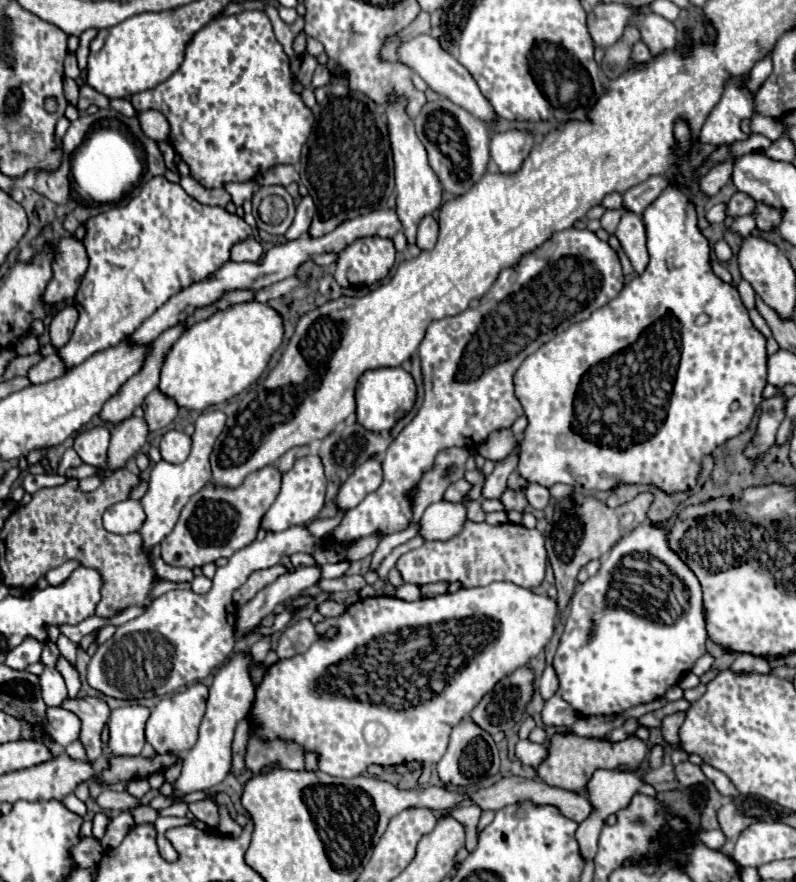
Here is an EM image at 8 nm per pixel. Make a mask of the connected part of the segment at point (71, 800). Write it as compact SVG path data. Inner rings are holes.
M74 794L66 796L61 801L70 811L83 817L87 813L87 807L84 802L79 800Z

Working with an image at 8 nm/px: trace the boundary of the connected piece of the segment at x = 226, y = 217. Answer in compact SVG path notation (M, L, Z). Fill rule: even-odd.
M154 176L146 184L140 186L140 194L130 200L130 204L122 208L112 208L96 218L86 222L86 238L84 246L90 258L88 272L74 296L74 306L80 314L78 324L70 342L60 350L60 356L68 364L68 368L82 364L96 352L118 346L122 338L130 336L146 318L152 316L168 298L192 286L194 282L202 282L210 278L218 268L222 268L230 260L230 250L236 242L244 242L254 236L254 230L246 224L244 218L236 214L228 214L220 206L206 206L198 200L190 198L180 184L168 182L164 176ZM130 238L138 238L140 244L134 250L120 250L120 244L130 242Z

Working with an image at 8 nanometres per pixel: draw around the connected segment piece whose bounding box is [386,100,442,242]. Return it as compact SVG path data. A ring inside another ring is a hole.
M408 100L402 104L388 104L386 108L386 126L388 126L388 142L392 148L392 158L394 158L394 178L396 178L396 192L398 192L398 202L396 202L396 212L400 216L400 222L404 224L404 234L408 242L416 240L416 228L422 216L432 214L440 206L442 190L440 190L440 180L436 180L436 174L432 172L428 164L428 154L420 138L416 136L414 122L406 112Z

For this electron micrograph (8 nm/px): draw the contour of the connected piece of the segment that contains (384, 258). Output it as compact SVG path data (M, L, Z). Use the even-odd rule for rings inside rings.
M360 238L348 244L336 260L334 278L340 286L374 284L390 272L396 260L396 248L390 238Z

